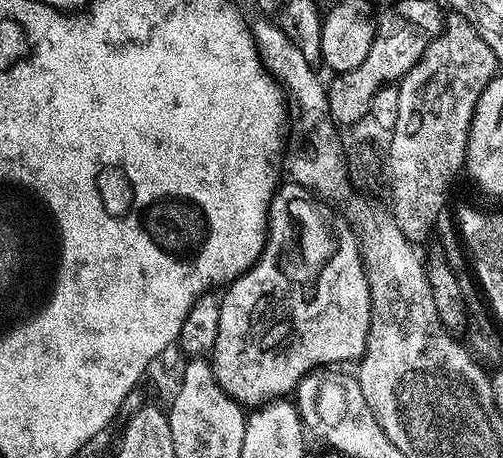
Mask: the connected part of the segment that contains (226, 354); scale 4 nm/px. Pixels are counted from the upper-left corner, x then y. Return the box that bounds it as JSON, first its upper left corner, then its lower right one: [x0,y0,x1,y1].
[212,265,370,410]

